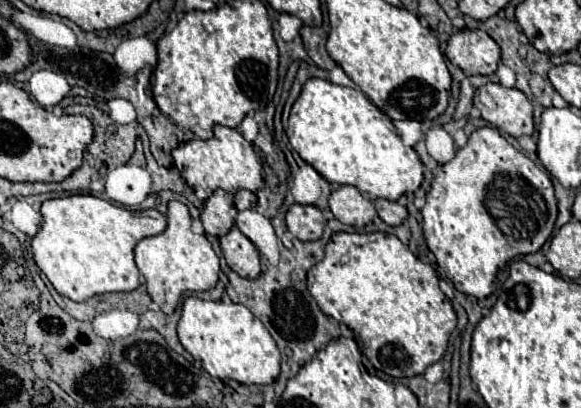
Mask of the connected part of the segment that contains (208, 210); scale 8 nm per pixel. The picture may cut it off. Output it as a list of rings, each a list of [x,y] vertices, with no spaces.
[[[222,189],[214,191],[208,197],[208,201],[204,203],[204,209],[202,209],[202,215],[200,215],[204,231],[208,235],[216,235],[216,237],[226,235],[234,225],[236,213],[238,211],[234,207],[234,195],[226,193]]]

